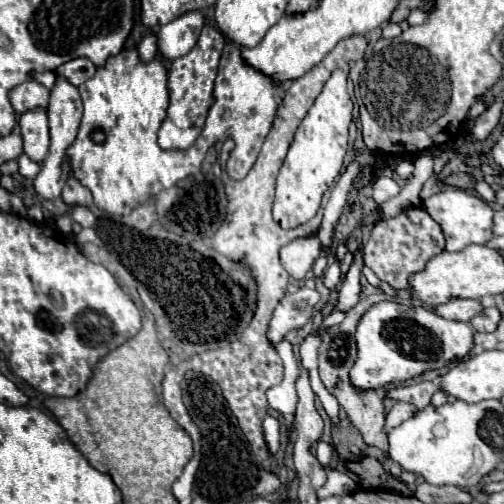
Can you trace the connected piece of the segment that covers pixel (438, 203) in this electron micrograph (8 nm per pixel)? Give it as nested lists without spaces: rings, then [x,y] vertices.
[[[444,189],[444,191],[434,193],[432,197],[428,197],[422,207],[430,213],[430,217],[434,221],[438,221],[442,225],[444,235],[446,235],[446,249],[448,251],[460,251],[460,249],[464,249],[472,243],[484,245],[494,237],[494,233],[492,233],[492,227],[494,227],[492,207],[482,197],[476,197],[470,191]]]

